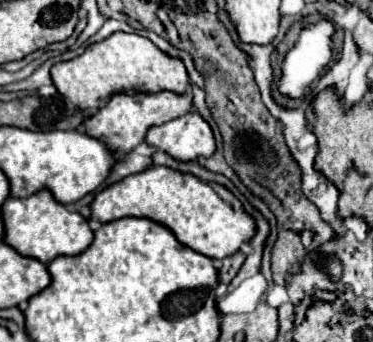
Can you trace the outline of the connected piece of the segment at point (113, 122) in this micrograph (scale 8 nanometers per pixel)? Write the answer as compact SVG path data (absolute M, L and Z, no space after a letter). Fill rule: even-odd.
M169 91L161 93L137 93L137 95L127 95L127 93L117 93L111 97L107 107L99 109L95 115L87 117L83 121L85 133L89 137L95 137L107 145L107 149L119 157L127 155L133 147L145 141L145 133L153 125L167 123L175 117L183 117L185 113L191 111L191 97L189 95L175 95Z

